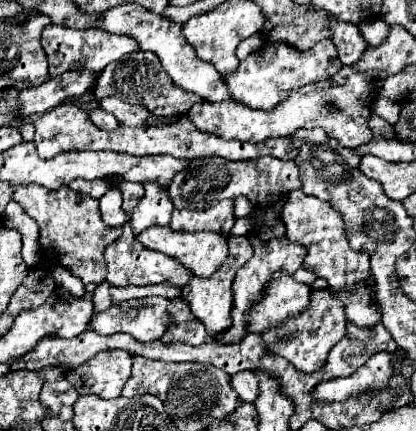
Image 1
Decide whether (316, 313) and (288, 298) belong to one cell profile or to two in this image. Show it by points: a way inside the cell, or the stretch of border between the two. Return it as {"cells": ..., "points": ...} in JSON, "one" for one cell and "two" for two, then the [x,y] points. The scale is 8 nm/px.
{"cells":"two","points":[[262,334],[271,328],[279,327],[279,324],[284,324],[287,320],[293,319],[295,316],[306,311],[310,307],[313,290]]}

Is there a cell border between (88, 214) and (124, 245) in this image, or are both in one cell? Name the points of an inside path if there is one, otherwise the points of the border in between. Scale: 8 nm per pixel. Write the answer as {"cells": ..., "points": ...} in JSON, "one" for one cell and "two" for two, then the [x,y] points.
{"cells":"two","points":[[106,280],[107,265],[105,260],[105,248],[107,247],[107,244],[113,243],[116,239],[118,239],[118,237],[122,234],[122,228]]}

